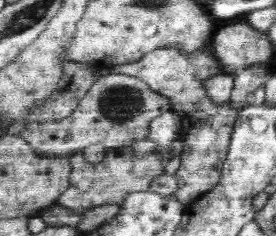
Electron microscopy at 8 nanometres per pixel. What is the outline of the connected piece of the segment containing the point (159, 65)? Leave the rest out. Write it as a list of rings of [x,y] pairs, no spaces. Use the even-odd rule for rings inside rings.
[[[205,42],[193,55],[185,56],[185,53],[177,51],[177,48],[163,47],[155,52],[146,53],[132,64],[100,68],[101,76],[109,73],[140,77],[151,89],[168,97],[172,104],[171,110],[180,117],[183,123],[180,130],[183,151],[180,155],[180,166],[174,174],[178,189],[172,194],[173,198],[183,206],[190,205],[201,195],[214,189],[221,179],[222,165],[228,155],[233,125],[237,121],[240,109],[233,108],[230,101],[223,105],[214,103],[207,90],[203,89],[203,83],[209,77],[221,74],[221,69],[217,68],[217,61],[213,60],[213,50],[209,48],[209,42]]]

